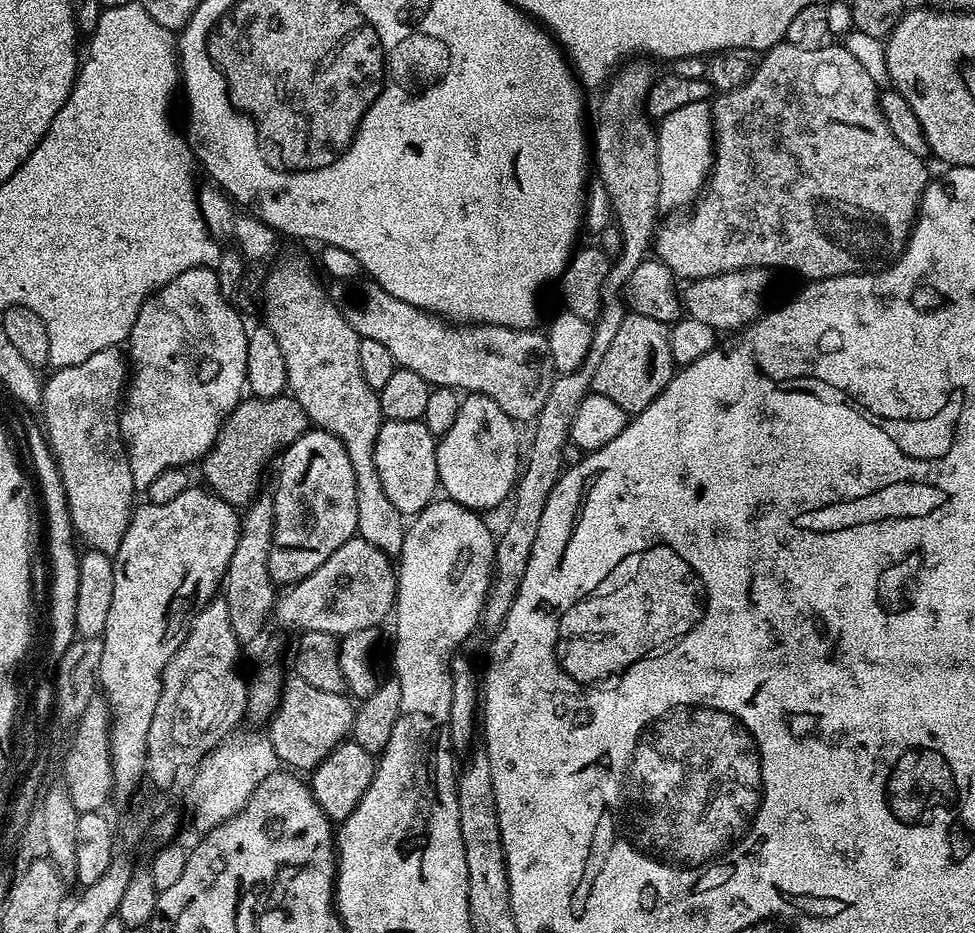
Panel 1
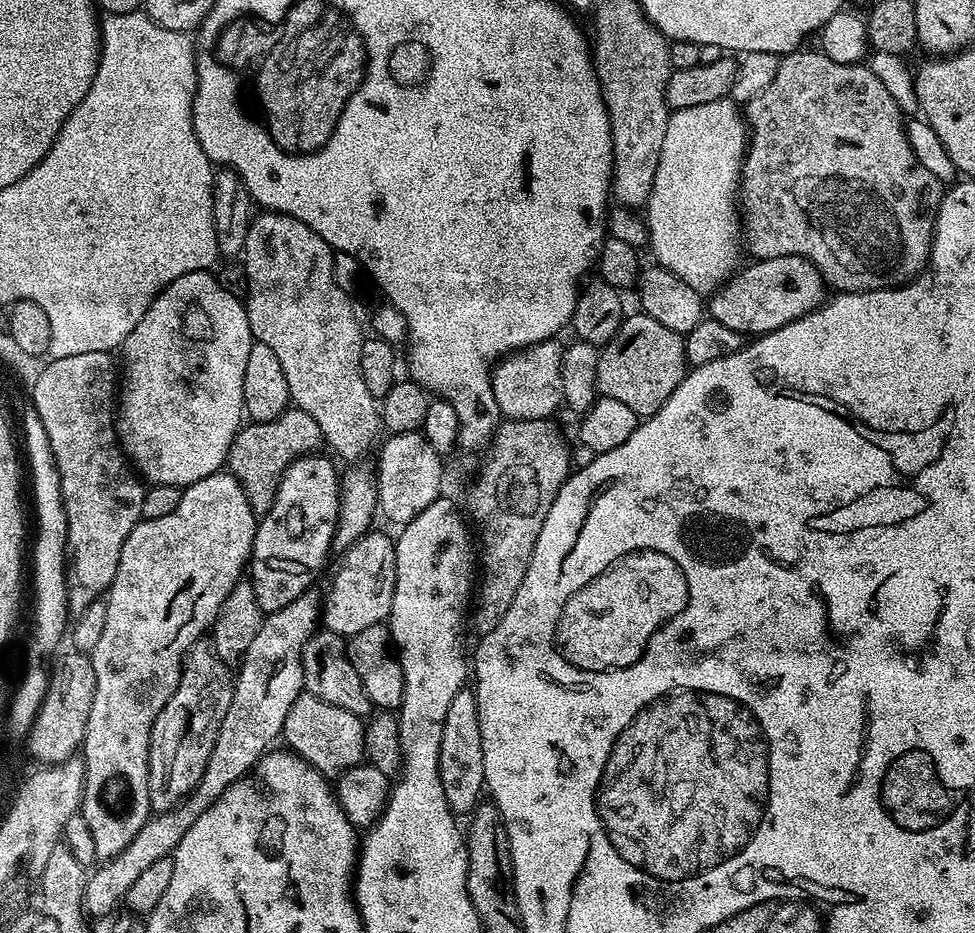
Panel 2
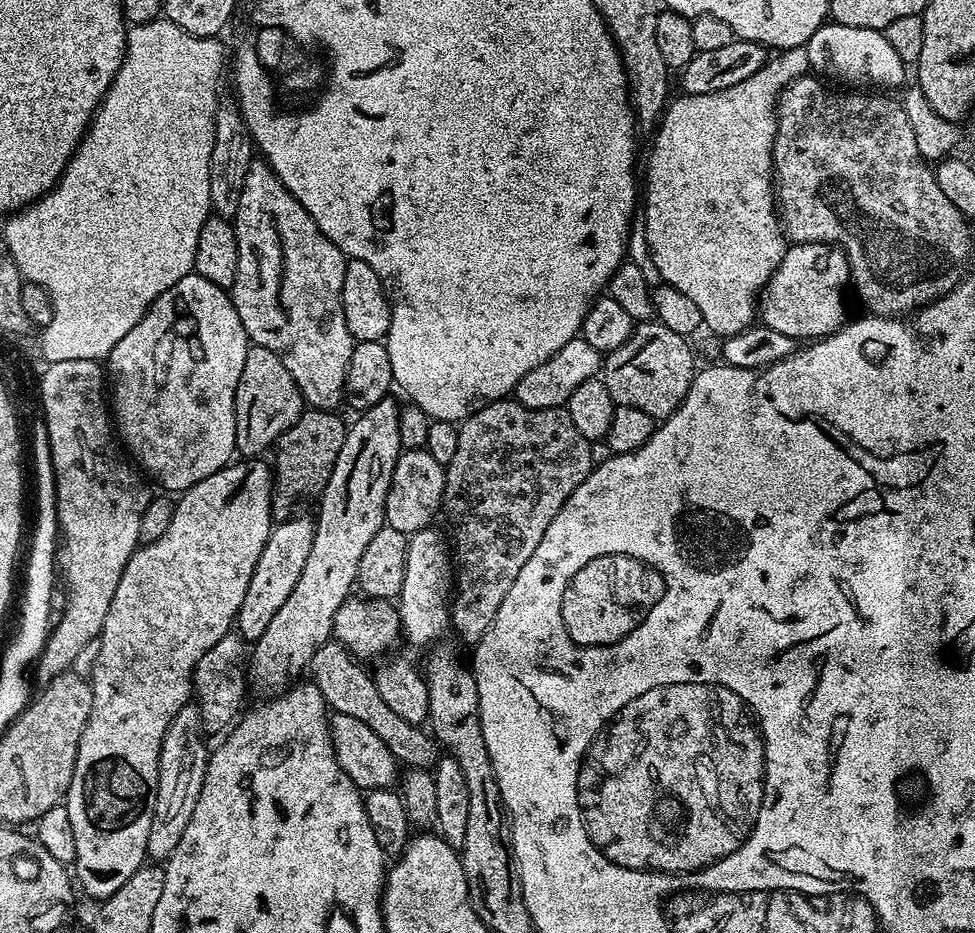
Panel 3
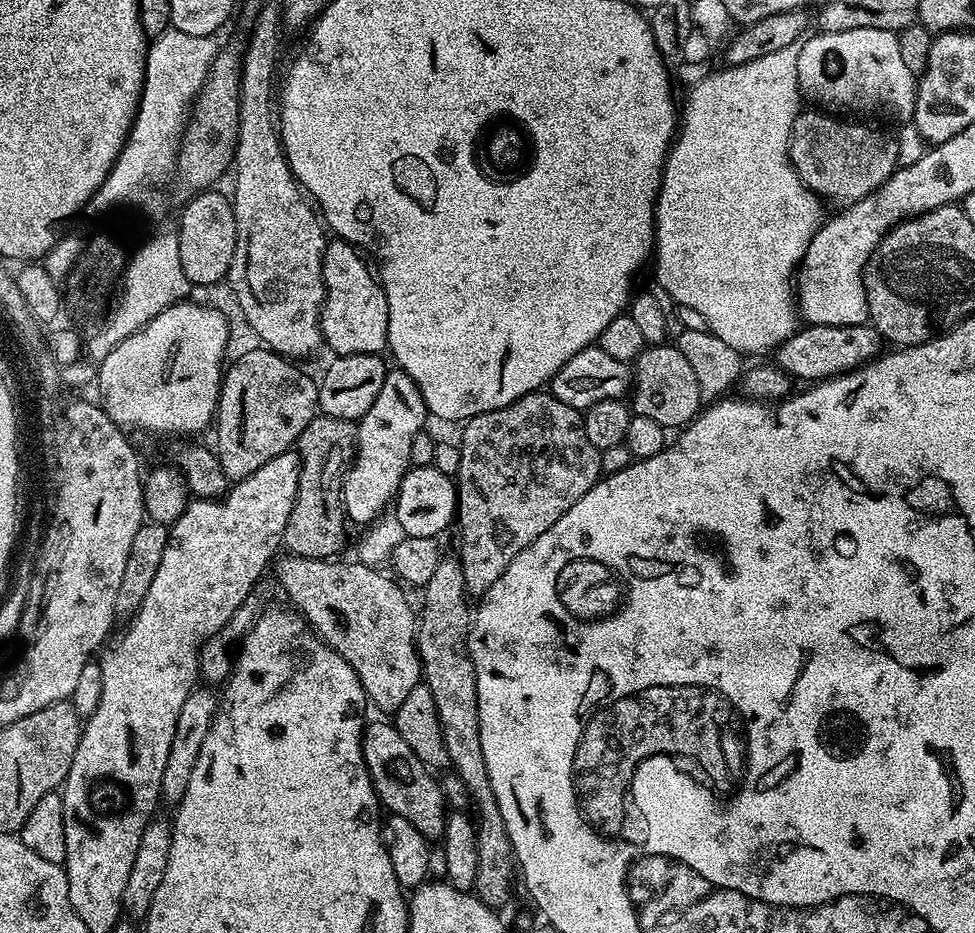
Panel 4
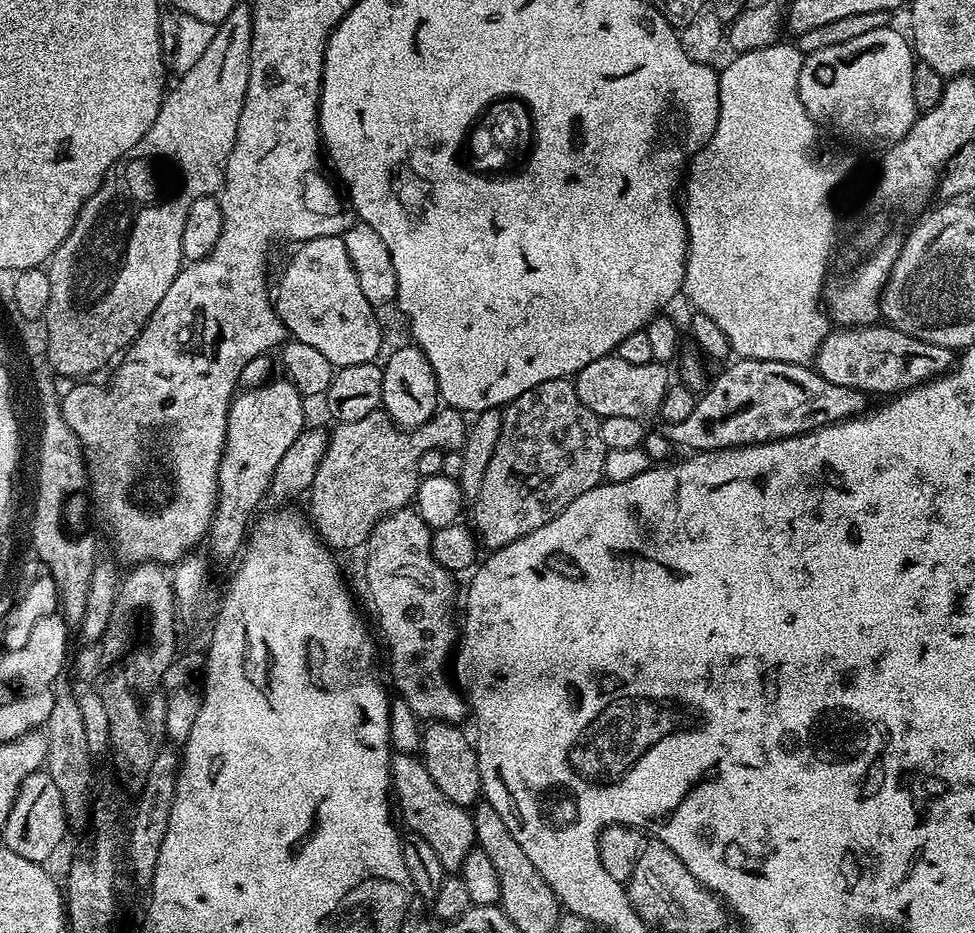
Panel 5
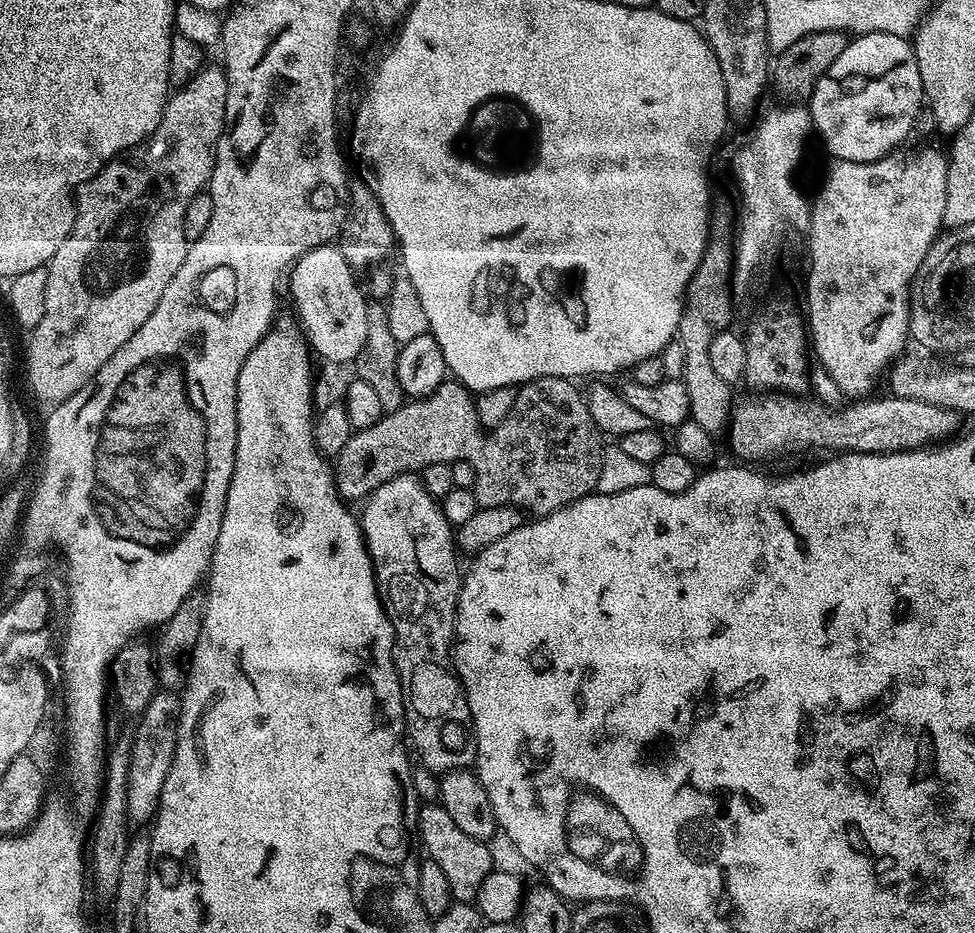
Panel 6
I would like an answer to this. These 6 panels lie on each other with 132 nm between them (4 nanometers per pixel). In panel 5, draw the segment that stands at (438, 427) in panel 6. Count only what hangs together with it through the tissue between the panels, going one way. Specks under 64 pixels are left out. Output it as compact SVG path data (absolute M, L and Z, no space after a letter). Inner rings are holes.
M571 379L542 382L503 409L504 422L494 455L486 468L482 488L474 501L475 531L486 548L495 550L532 533L552 521L574 498L586 494L604 480L605 447L600 433L601 417L594 415L576 393ZM447 406L441 407L425 424L411 431L397 428L396 423L383 410L366 414L366 418L358 418L358 422L337 423L335 427L328 437L318 474L314 474L314 482L306 493L306 512L310 523L316 529L316 535L333 550L356 548L359 544L361 547L383 516L409 507L414 500L414 477L420 455L426 450L458 450L463 446L466 435L465 417Z

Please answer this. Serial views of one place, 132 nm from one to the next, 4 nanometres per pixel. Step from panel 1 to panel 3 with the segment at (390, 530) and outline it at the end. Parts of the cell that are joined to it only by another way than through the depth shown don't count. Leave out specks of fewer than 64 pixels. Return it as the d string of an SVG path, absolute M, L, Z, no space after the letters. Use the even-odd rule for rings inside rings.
M260 158L253 159L246 182L242 182L234 227L238 266L230 295L249 341L272 350L282 360L305 405L339 409L354 347L342 314L344 253L318 230L298 198L282 186L278 174Z

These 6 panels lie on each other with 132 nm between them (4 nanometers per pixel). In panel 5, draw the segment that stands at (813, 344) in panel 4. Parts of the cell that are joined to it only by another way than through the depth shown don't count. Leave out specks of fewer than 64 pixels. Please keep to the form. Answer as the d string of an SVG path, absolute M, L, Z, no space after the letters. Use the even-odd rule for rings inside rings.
M884 322L865 324L858 328L837 327L828 333L822 342L814 359L814 369L817 374L834 386L846 386L855 392L871 394L873 397L888 398L893 394L909 392L920 384L927 384L929 380L944 375L954 363L953 349L934 346L930 342L922 342L902 330L893 328Z

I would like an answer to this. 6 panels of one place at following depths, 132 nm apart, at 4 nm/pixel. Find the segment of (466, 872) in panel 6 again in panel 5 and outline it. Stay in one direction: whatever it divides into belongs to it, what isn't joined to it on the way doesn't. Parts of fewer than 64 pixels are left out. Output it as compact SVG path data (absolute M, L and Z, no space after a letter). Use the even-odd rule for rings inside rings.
M400 752L393 755L392 787L394 800L398 805L398 816L403 827L405 829L408 827L409 833L426 838L426 842L430 842L430 847L434 849L434 854L438 854L438 862L442 862L445 873L459 873L469 852L476 847L471 811L450 802L450 798L446 798L446 794L438 790L438 782L430 778L430 770L426 770L423 759L419 755Z

